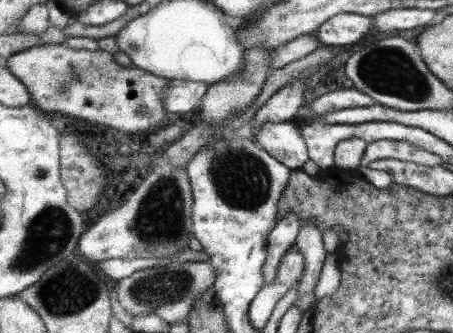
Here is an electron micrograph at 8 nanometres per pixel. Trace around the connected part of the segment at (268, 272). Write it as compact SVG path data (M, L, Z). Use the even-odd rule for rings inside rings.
M292 211L284 213L281 219L277 219L277 224L269 233L268 254L266 254L265 264L262 265L265 284L270 284L274 280L279 260L290 246L295 245L299 227L298 217Z

